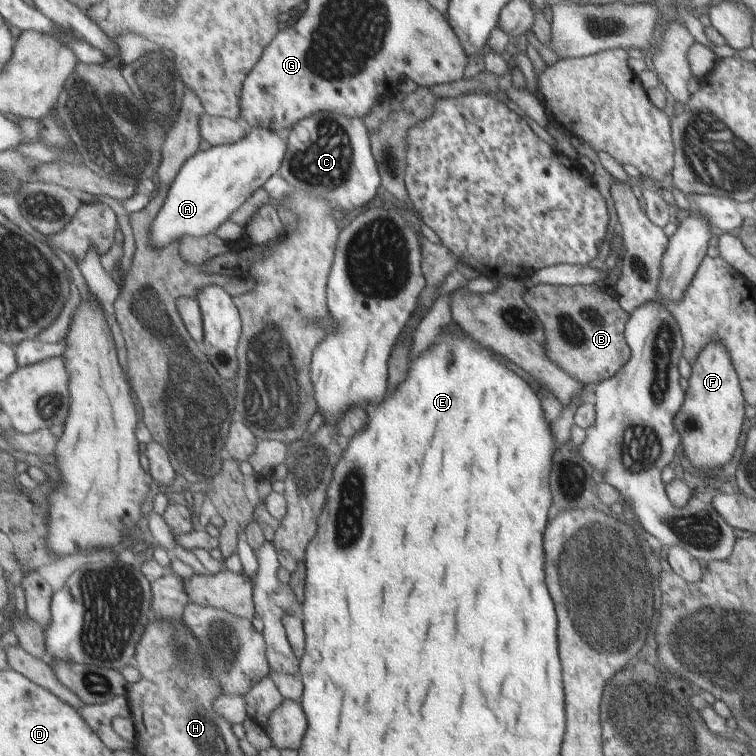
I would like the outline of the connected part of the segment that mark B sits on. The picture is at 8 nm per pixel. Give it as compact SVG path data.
M548 284L531 285L522 295L523 302L532 310L541 323L544 334L544 354L548 359L566 371L573 379L583 385L596 385L614 376L630 360L630 347L625 339L625 326L629 314L622 309L618 298L604 285L551 286Z

